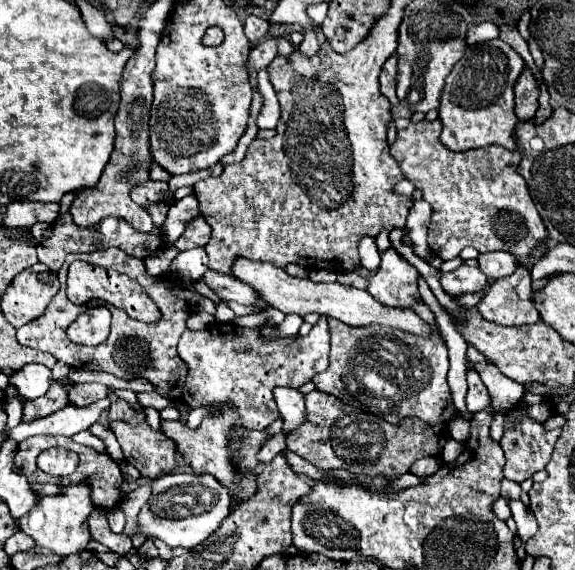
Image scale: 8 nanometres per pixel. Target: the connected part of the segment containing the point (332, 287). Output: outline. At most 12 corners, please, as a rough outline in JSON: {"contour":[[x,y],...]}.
{"contour":[[237,260],[233,276],[283,314],[349,326],[441,334],[413,308],[387,308],[367,290],[293,278]]}

